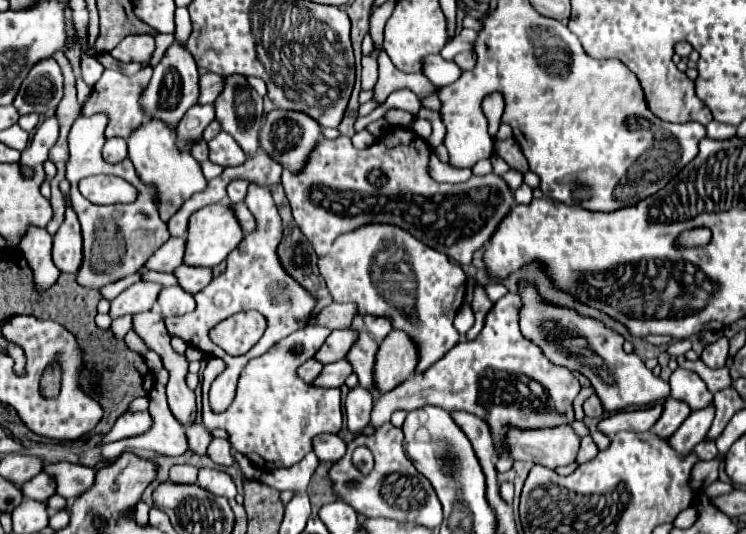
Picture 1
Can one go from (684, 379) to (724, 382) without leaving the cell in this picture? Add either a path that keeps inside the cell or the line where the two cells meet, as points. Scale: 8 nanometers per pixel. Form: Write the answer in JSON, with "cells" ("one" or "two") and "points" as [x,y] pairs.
{"cells":"two","points":[[679,367],[696,372],[706,383],[708,390],[713,393]]}

